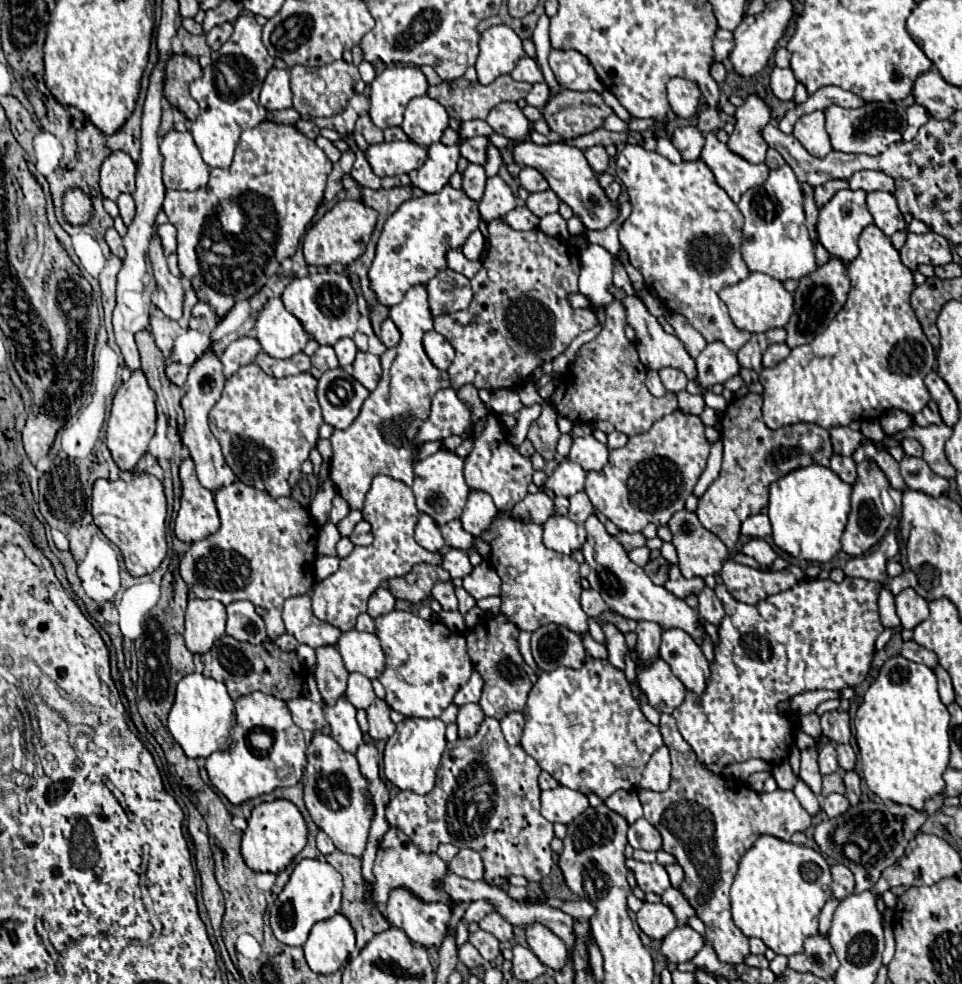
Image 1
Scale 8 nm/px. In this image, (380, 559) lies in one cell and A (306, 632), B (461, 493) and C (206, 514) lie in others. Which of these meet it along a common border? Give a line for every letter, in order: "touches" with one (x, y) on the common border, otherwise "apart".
A: touches (322, 620)
B: touches (415, 500)
C: apart

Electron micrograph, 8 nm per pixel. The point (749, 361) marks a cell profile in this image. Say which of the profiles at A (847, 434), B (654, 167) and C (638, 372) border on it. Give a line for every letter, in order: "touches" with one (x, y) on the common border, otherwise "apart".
A: apart
B: touches (744, 345)
C: apart

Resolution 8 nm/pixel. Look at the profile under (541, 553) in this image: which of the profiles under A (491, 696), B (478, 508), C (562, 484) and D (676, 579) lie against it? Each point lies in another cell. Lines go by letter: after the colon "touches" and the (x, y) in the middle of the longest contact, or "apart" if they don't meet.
A: touches (509, 621)
B: touches (490, 525)
C: apart
D: apart

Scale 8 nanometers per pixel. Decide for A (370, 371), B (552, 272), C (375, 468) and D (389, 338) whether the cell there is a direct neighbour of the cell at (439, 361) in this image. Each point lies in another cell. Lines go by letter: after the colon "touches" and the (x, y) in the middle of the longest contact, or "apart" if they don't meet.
A: apart
B: touches (450, 344)
C: touches (422, 339)
D: apart

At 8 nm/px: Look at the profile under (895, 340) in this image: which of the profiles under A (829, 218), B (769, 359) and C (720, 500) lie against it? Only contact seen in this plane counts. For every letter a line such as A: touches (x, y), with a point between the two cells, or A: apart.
A: touches (857, 243)
B: touches (779, 362)
C: touches (786, 425)

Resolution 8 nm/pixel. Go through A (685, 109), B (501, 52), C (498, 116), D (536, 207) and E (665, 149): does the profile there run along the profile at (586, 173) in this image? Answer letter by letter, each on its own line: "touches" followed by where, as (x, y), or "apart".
A: apart
B: apart
C: touches (519, 141)
D: touches (555, 193)
E: apart

